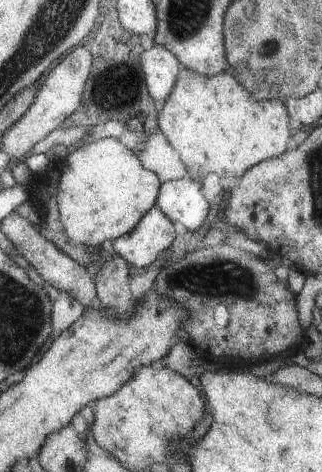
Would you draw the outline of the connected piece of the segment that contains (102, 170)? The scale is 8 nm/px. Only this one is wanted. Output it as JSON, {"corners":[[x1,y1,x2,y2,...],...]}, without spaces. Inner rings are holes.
{"corners":[[115,137,87,142,66,156,65,165,59,171,56,184,56,205,62,227,73,244,97,248,105,239,113,240,131,232,147,212,156,204,160,180,156,173,143,167,135,151,127,149]]}

